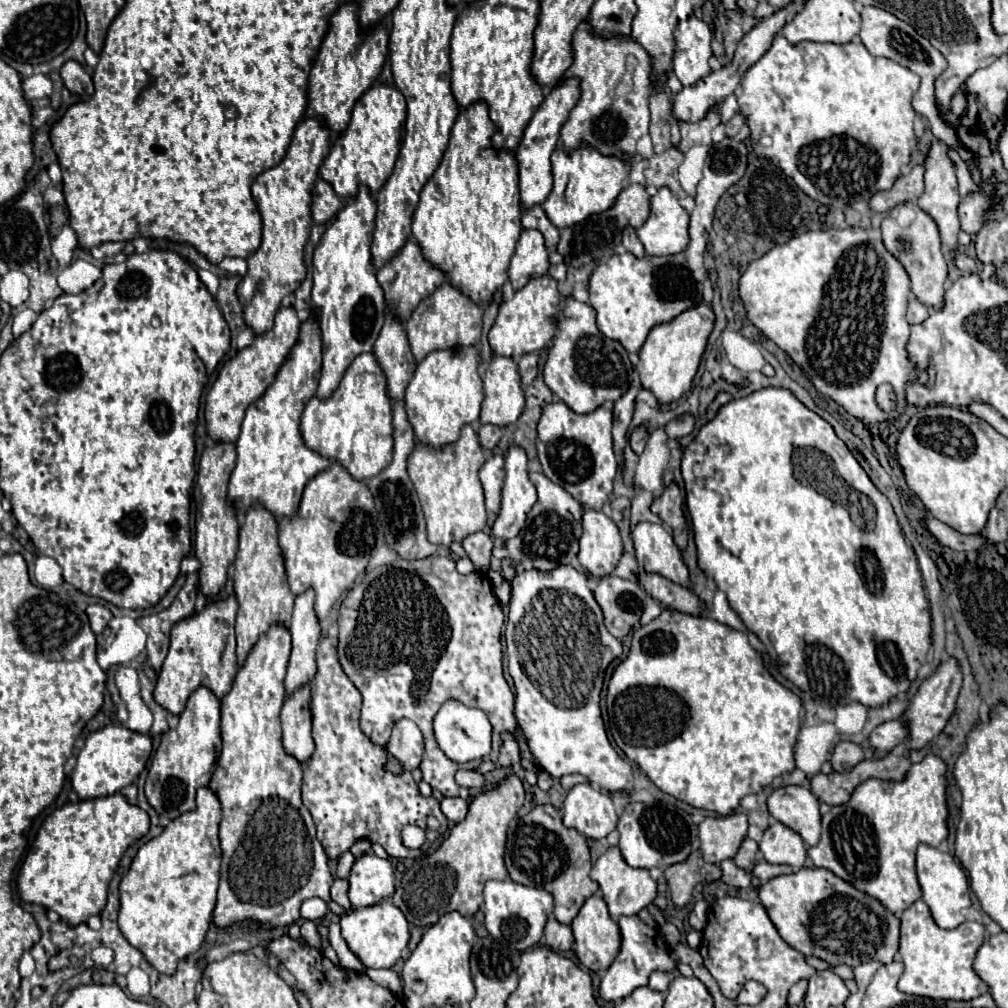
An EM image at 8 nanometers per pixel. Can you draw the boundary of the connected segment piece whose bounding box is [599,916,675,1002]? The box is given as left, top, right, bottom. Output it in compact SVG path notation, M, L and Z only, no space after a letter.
M621 916L619 928L621 928L621 952L615 958L615 962L609 966L605 976L601 978L601 986L599 986L599 996L611 1002L629 996L639 986L645 986L649 982L651 972L655 970L671 972L675 968L675 962L671 958L671 948L667 946L657 926L645 924L639 916Z

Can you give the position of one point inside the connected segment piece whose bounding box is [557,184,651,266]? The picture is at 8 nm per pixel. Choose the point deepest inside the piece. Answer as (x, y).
(592, 239)

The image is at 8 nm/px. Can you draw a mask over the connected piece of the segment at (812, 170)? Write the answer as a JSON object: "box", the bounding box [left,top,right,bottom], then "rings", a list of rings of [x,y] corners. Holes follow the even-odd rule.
{"box":[737,34,917,208],"rings":[[[779,34],[769,52],[745,72],[737,98],[741,114],[745,114],[753,130],[751,144],[755,146],[755,154],[779,166],[813,200],[845,208],[855,200],[867,202],[875,192],[889,190],[899,178],[901,166],[909,164],[911,150],[917,144],[913,134],[915,110],[911,106],[917,88],[917,74],[895,60],[869,54],[861,42],[853,40],[843,46],[801,42],[793,46]],[[763,138],[769,138],[767,146],[761,146]]]}

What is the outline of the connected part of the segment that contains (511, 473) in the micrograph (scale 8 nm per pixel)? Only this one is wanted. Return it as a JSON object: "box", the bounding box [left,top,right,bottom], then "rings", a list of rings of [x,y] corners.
{"box":[493,444,537,538],"rings":[[[513,444],[505,454],[505,486],[501,512],[493,524],[493,534],[497,538],[513,538],[525,526],[527,514],[537,502],[537,492],[527,476],[527,452],[525,448]]]}

